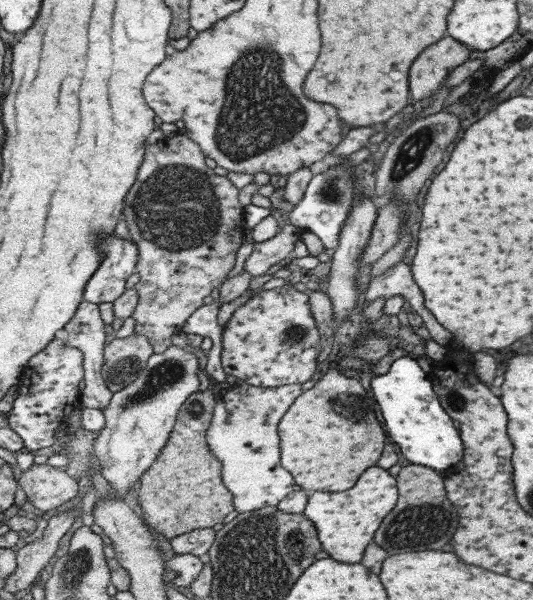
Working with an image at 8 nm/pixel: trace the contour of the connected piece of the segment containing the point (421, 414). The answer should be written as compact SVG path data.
M413 356L396 359L389 370L371 380L373 396L381 406L387 434L399 446L401 454L409 463L435 470L452 470L463 458L464 444L461 433L455 428L453 419L441 407L433 392L429 374L421 369Z

